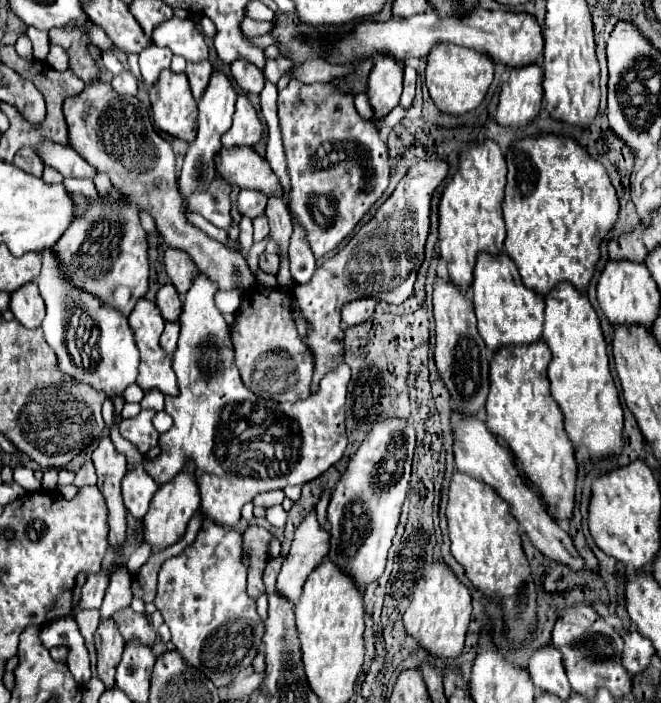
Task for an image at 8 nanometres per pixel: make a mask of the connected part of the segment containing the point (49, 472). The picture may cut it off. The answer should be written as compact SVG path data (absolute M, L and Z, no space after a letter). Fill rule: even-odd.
M46 469L44 477L42 477L42 489L44 491L52 491L58 485L58 471L56 469Z

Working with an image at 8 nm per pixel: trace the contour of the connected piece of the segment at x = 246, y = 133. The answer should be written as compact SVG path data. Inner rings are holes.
M240 95L236 101L236 113L230 131L222 135L222 145L224 147L236 147L236 145L248 145L252 147L254 143L260 141L264 131L264 125L260 123L256 109L248 101L246 95Z

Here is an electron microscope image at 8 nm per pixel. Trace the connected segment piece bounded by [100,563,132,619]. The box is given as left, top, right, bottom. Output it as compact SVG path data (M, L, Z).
M122 563L116 565L114 571L112 571L112 579L110 579L108 591L104 595L104 603L100 607L100 617L102 619L108 619L108 617L112 617L114 611L124 609L124 607L130 605L130 601L132 601L130 583L132 583L132 579L130 579L126 567Z

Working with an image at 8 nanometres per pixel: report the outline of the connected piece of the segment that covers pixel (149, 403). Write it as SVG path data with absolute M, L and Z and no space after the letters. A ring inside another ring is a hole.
M148 391L142 399L142 409L154 409L154 411L162 411L164 409L164 397L160 391Z

